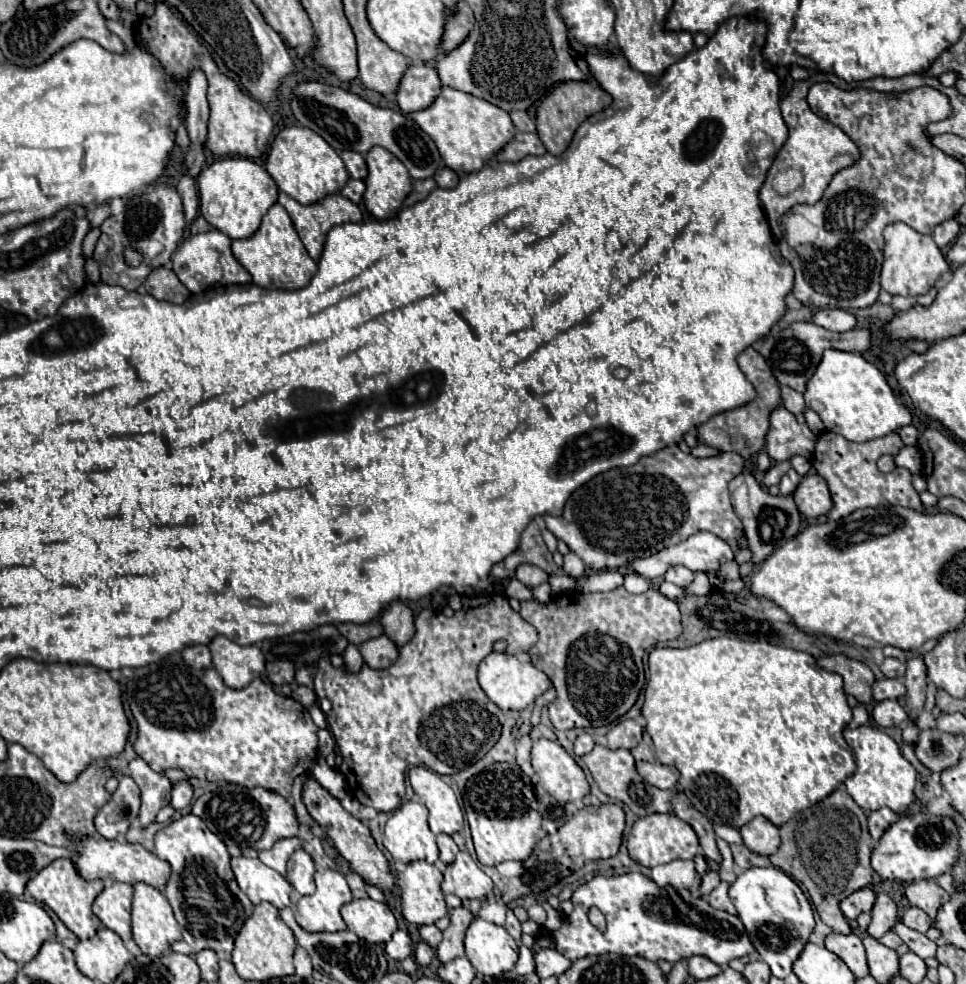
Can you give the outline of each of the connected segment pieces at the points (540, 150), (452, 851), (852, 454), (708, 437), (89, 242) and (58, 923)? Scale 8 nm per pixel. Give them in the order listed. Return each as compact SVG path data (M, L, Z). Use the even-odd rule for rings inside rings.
M518 132L514 140L502 152L496 154L496 162L518 162L526 156L542 156L542 154L546 154L546 148L538 138L538 134Z
M438 834L436 840L438 840L438 848L440 848L440 860L444 864L452 864L454 862L454 856L458 852L456 842L448 834Z
M822 432L816 442L812 464L816 472L828 482L834 500L834 510L828 514L828 518L832 519L829 520L838 521L838 518L844 518L854 510L876 508L876 506L904 506L904 508L914 508L918 512L924 512L920 494L912 486L912 474L906 468L896 468L894 472L888 474L876 468L876 460L882 454L898 454L902 448L904 444L896 434L888 434L884 438L858 444L858 442L848 442L844 436L836 432ZM896 442L898 442L898 450L896 450Z
M748 348L738 356L738 366L746 374L746 378L754 384L758 396L736 410L728 410L728 412L712 416L708 422L704 422L698 428L698 440L722 452L736 452L742 458L750 458L752 454L760 452L762 446L766 444L766 432L770 428L768 420L770 420L770 414L782 406L782 396L780 396L780 384L774 378L770 366L766 364L764 356L760 356L754 348Z
M92 228L92 230L86 234L86 238L84 238L84 242L82 242L82 250L84 250L82 256L84 256L84 258L90 258L90 256L92 256L98 236L100 236L100 228Z
M42 905L42 907L46 910L48 915L52 918L55 927L56 927L56 940L58 942L63 942L68 938L76 939L76 936L66 928L63 922L56 916L56 914L48 908L46 905Z

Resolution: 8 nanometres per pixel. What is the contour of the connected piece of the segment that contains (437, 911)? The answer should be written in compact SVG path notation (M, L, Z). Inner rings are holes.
M410 862L406 866L404 872L396 874L398 880L398 888L400 888L400 896L402 896L402 910L404 910L404 918L412 924L434 924L436 920L448 916L448 908L446 908L446 900L444 894L440 890L440 880L442 880L442 872L428 864L428 862Z

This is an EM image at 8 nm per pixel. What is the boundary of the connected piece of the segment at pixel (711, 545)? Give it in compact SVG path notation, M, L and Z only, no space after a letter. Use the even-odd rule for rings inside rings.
M700 532L676 546L660 550L652 558L632 560L630 568L644 578L656 580L662 578L670 566L686 566L692 572L706 572L718 570L720 564L732 558L734 552L726 540L718 538L712 532Z

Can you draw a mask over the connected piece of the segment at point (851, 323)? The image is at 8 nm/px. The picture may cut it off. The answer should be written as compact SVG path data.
M840 308L818 310L812 316L812 322L826 328L826 330L832 330L832 332L848 332L856 326L856 318L850 312L840 310Z

